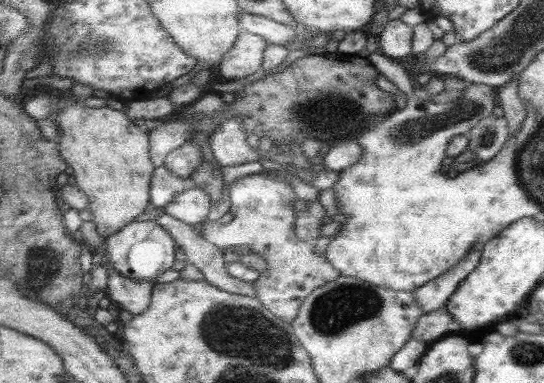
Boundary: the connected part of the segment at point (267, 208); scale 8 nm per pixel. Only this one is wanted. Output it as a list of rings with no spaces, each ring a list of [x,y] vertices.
[[[264,170],[234,180],[227,185],[227,194],[231,220],[223,225],[205,221],[201,237],[224,249],[245,245],[249,253],[251,251],[261,257],[265,261],[265,272],[251,283],[255,298],[272,315],[290,323],[304,298],[313,289],[334,281],[340,274],[312,244],[298,239],[294,233],[297,213],[294,212],[293,203],[296,197],[288,182],[270,177]]]

